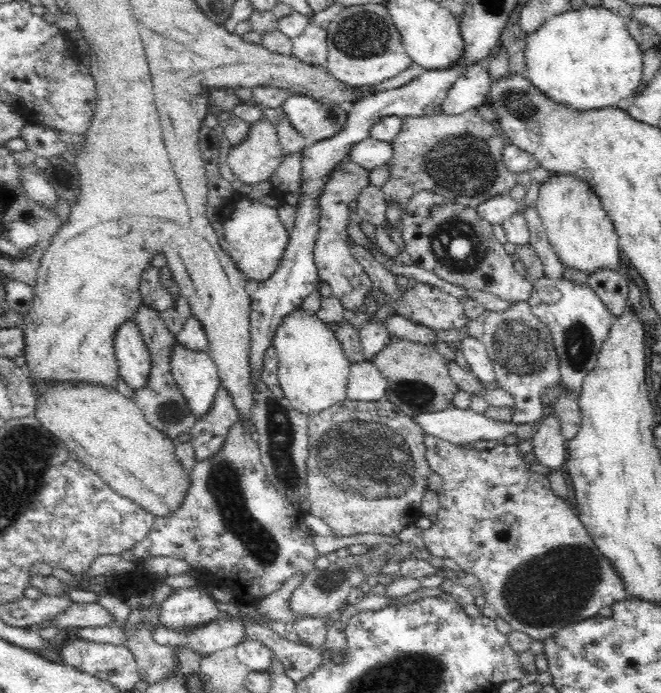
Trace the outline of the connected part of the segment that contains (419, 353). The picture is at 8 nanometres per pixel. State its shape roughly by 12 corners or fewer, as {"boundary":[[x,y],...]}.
{"boundary":[[390,336],[371,363],[410,417],[447,410],[460,390],[433,345]]}

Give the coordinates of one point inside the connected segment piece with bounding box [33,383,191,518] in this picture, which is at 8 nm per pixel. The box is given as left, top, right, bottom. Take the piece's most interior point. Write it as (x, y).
(106, 431)

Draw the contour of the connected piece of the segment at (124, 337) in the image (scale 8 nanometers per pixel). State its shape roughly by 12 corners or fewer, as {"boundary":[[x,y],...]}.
{"boundary":[[133,319],[116,330],[119,376],[133,391],[148,383],[151,354]]}

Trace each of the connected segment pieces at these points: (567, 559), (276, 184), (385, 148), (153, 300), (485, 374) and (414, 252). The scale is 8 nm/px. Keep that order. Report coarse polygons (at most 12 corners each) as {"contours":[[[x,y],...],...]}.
{"contours":[[[424,436],[432,557],[532,640],[628,599],[517,444]],[[302,153],[284,156],[270,195],[297,210],[302,191]],[[371,136],[349,152],[352,162],[371,171],[387,164],[390,142]],[[152,264],[142,273],[142,304],[157,312],[175,306],[162,286],[161,269]],[[463,334],[461,362],[478,380],[492,385],[496,376],[484,343]],[[422,190],[401,220],[414,265],[511,303],[532,283],[477,207]]]}

